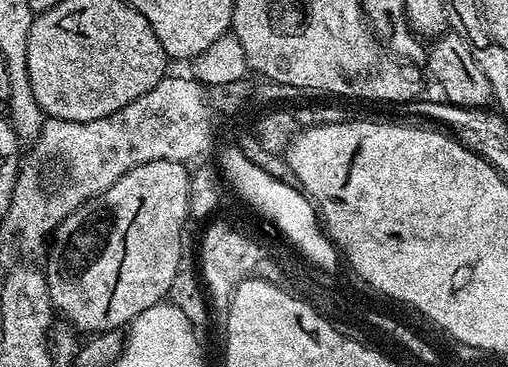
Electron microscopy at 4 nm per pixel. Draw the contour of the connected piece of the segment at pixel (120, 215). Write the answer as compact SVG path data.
M178 160L145 162L129 174L117 178L109 190L85 201L69 218L56 226L50 237L51 253L47 256L45 275L51 306L64 316L72 329L83 334L102 334L130 325L149 306L167 296L170 283L181 270L183 260L183 223L189 220L189 182L191 173L186 163Z

